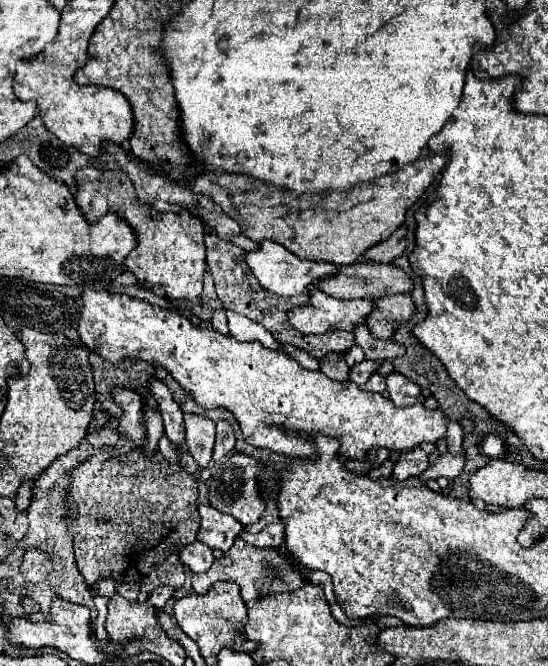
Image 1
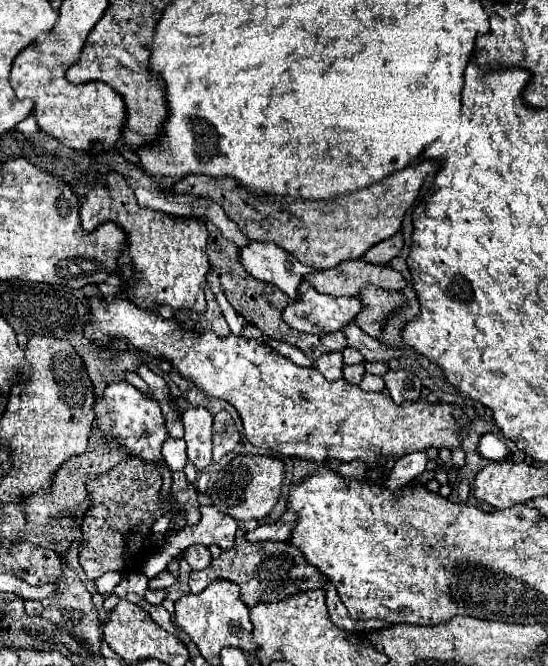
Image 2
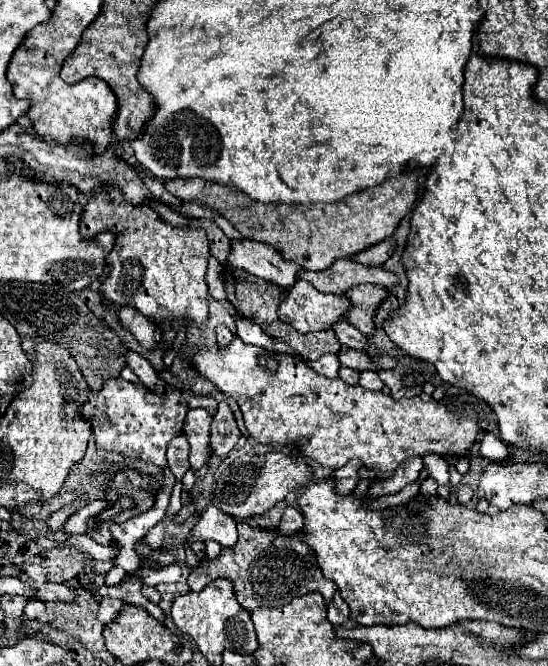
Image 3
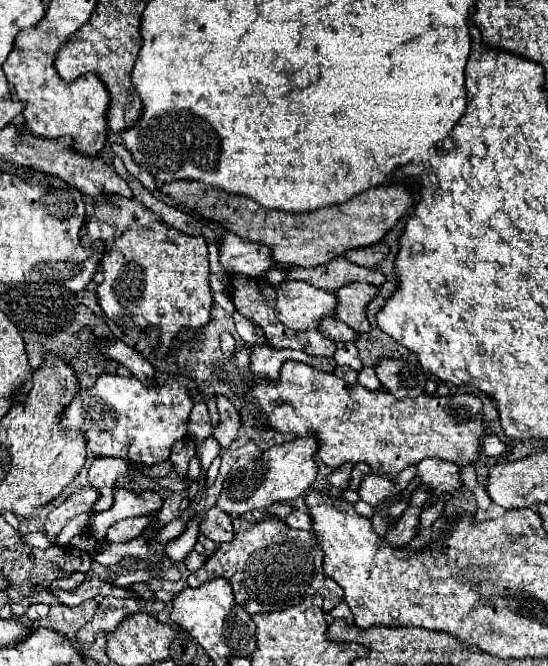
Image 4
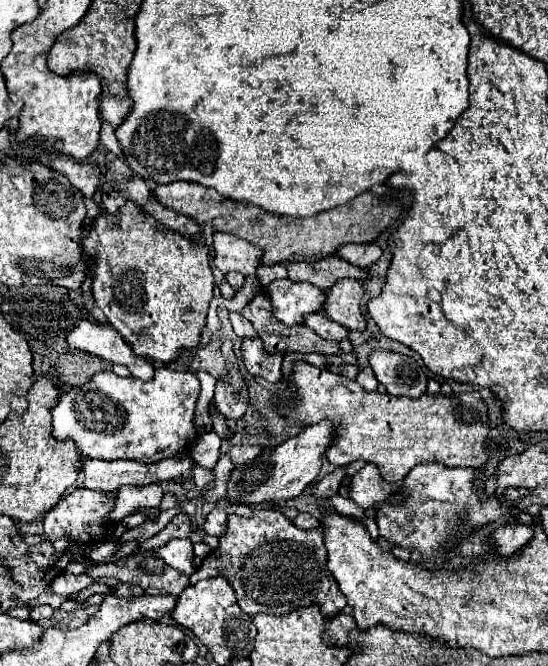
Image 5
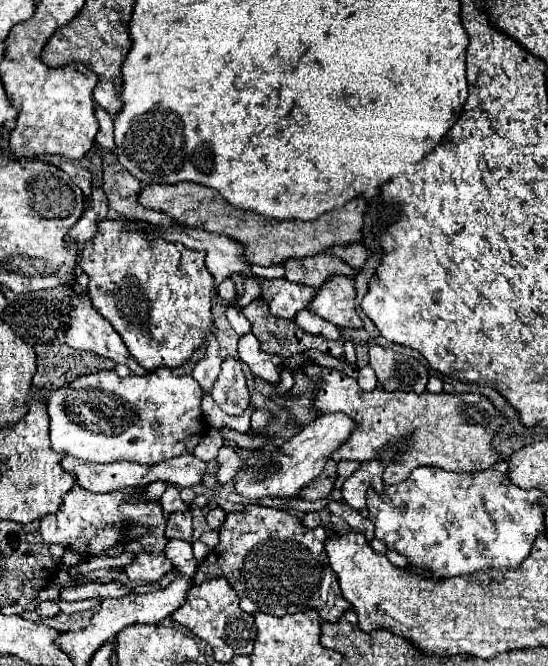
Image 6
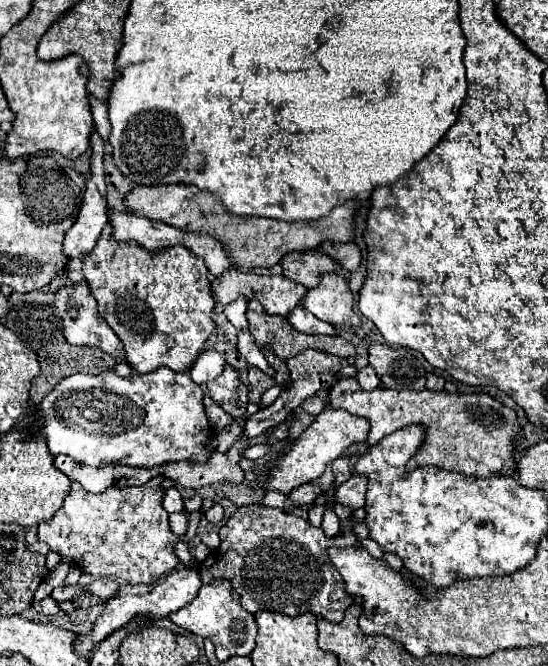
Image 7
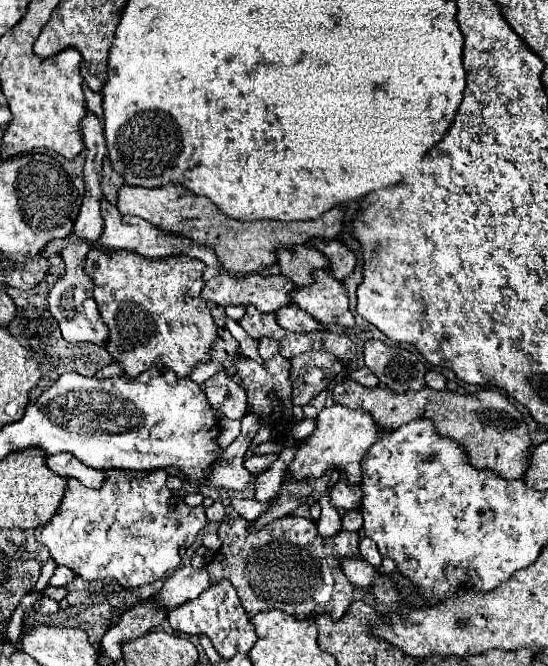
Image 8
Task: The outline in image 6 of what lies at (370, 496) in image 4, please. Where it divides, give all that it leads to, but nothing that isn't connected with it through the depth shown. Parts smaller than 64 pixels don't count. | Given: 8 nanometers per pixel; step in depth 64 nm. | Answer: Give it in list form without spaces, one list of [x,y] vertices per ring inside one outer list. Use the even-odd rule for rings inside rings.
[[[380,460],[364,462],[360,466],[360,470],[356,470],[342,484],[342,500],[356,510],[366,508],[366,492],[368,490],[376,490],[376,492],[384,490],[382,472],[384,472],[384,466],[380,464]]]

